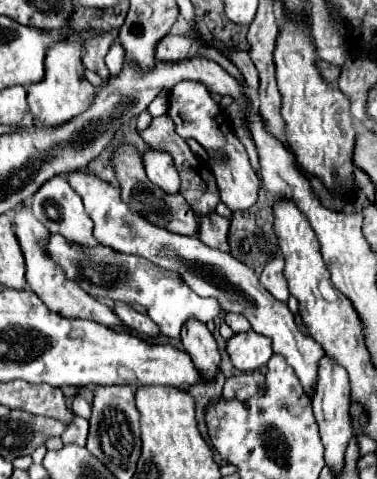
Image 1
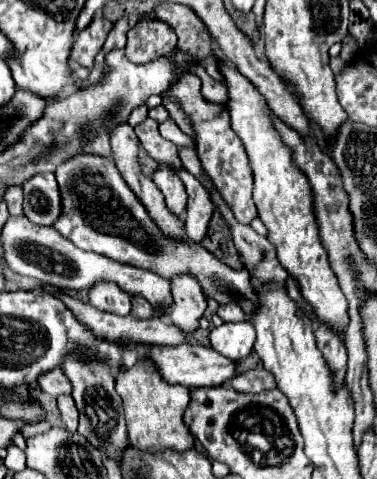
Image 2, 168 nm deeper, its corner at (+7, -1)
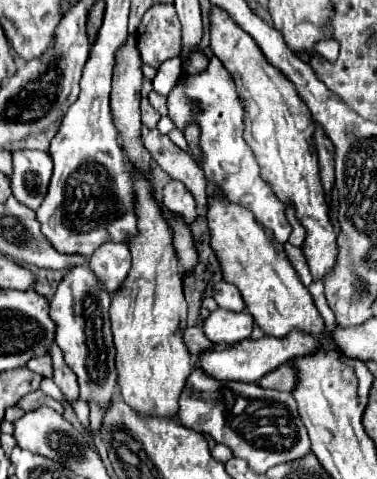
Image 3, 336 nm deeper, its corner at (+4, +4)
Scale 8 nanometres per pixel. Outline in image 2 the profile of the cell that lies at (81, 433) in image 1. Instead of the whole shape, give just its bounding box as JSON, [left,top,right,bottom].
[58,396,78,432]

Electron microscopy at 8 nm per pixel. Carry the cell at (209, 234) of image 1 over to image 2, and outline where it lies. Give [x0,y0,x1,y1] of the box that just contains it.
[172,168,214,242]

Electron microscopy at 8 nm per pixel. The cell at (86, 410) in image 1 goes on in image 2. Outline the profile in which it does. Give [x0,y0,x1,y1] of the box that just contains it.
[38,368,72,396]

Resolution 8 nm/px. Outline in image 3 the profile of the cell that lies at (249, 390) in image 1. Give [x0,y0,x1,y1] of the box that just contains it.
[257,365,295,391]

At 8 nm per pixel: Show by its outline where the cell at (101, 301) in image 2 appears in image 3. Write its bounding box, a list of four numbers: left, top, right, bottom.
[89,243,131,293]

